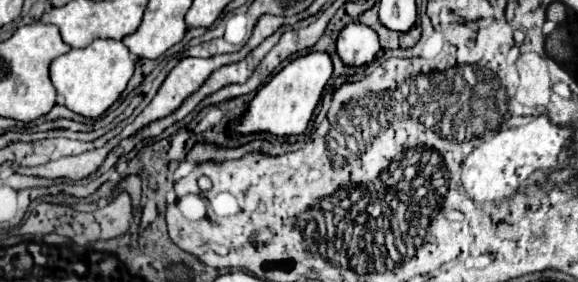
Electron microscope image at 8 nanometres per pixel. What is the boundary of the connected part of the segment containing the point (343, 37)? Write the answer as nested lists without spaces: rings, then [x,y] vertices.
[[[348,23],[338,35],[336,49],[346,65],[362,67],[370,63],[380,49],[378,33],[364,23]]]

